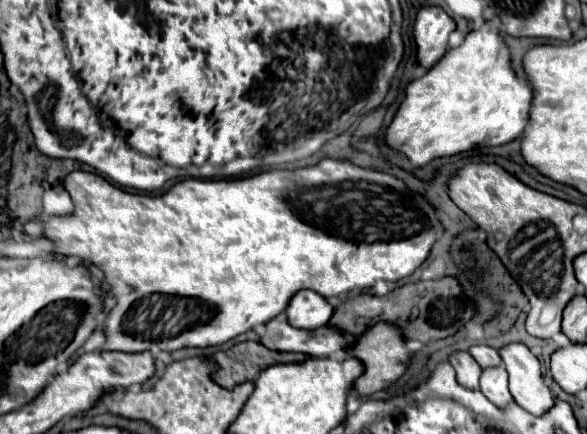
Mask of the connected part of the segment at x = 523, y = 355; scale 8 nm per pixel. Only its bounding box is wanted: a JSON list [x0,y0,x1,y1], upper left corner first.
[498,344,554,416]

